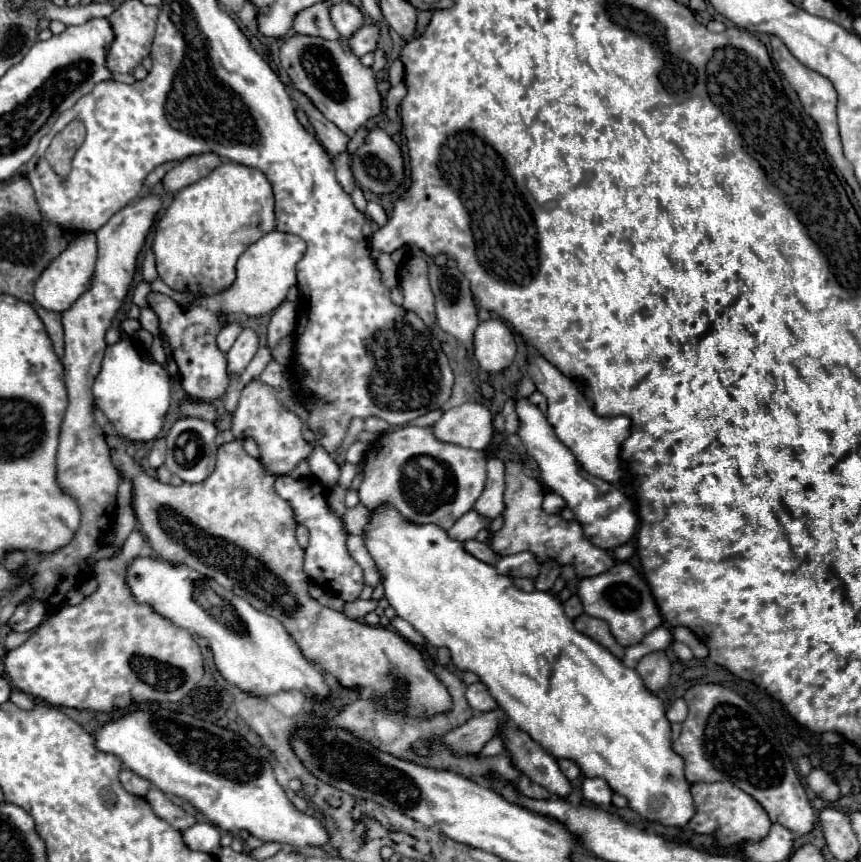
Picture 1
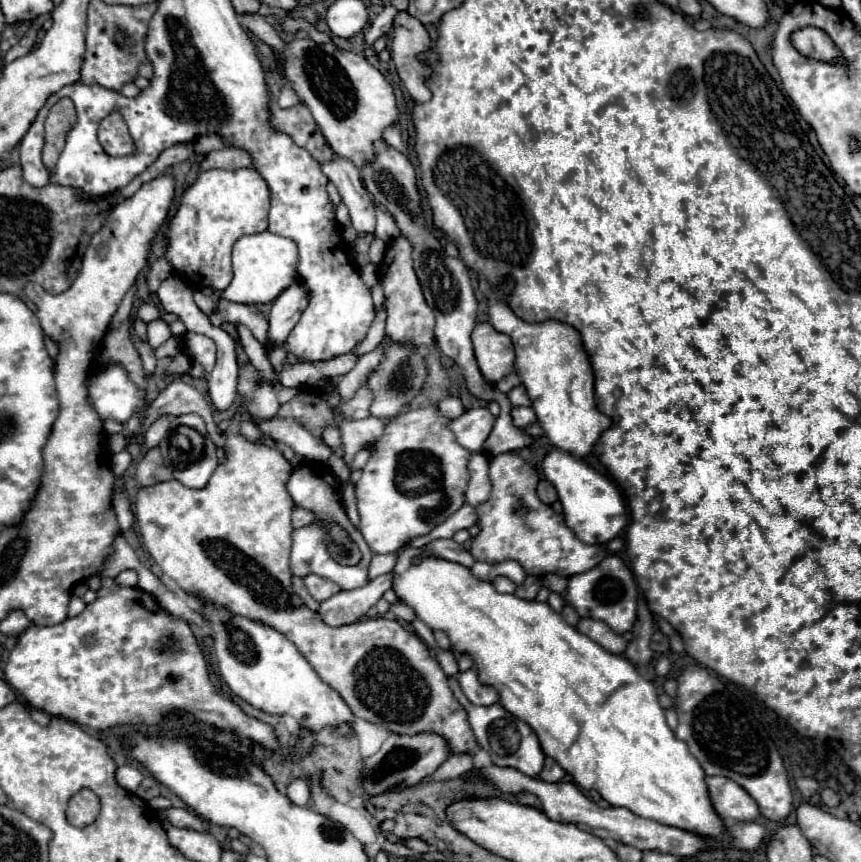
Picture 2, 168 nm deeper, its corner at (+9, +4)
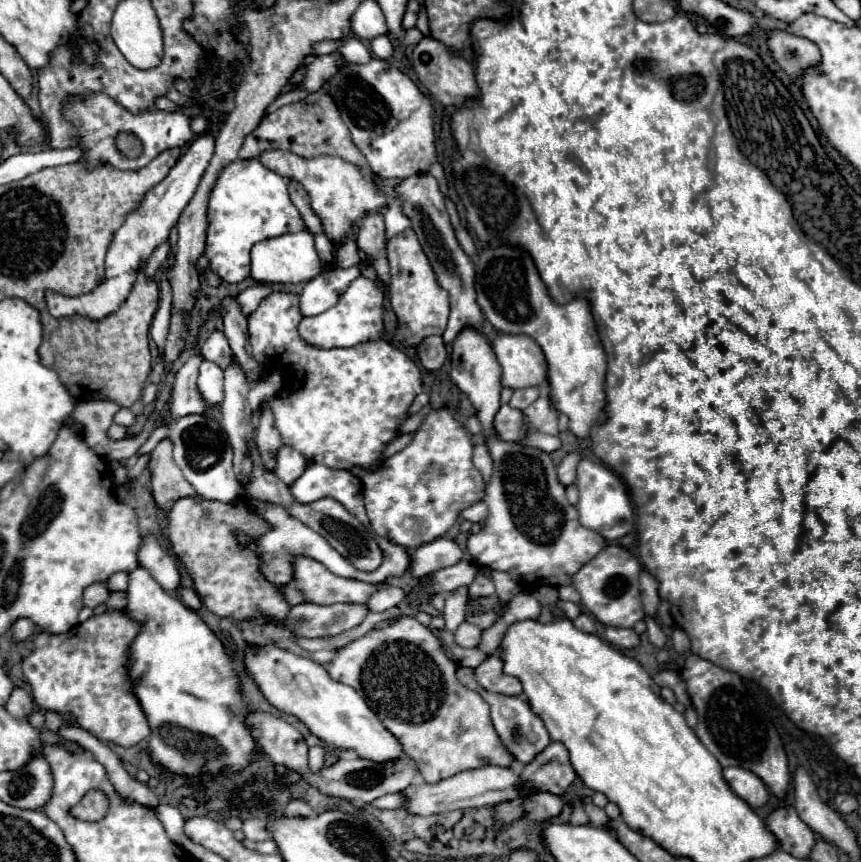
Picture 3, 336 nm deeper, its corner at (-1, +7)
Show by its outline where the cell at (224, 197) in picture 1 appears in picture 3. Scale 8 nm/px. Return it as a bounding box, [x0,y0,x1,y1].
[206,159,306,283]

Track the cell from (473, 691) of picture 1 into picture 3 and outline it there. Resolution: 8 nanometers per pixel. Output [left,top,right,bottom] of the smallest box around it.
[476,655,522,695]

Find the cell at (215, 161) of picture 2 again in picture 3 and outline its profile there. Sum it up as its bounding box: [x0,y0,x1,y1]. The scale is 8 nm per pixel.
[258,151,388,245]

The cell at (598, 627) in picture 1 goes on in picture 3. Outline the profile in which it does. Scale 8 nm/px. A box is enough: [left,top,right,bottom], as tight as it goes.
[604,627,640,649]

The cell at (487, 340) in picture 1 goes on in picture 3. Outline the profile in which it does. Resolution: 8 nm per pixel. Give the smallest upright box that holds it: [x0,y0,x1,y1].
[492,333,548,387]

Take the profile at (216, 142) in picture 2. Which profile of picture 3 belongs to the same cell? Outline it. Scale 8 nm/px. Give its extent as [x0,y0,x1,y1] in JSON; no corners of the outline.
[240,93,382,185]

